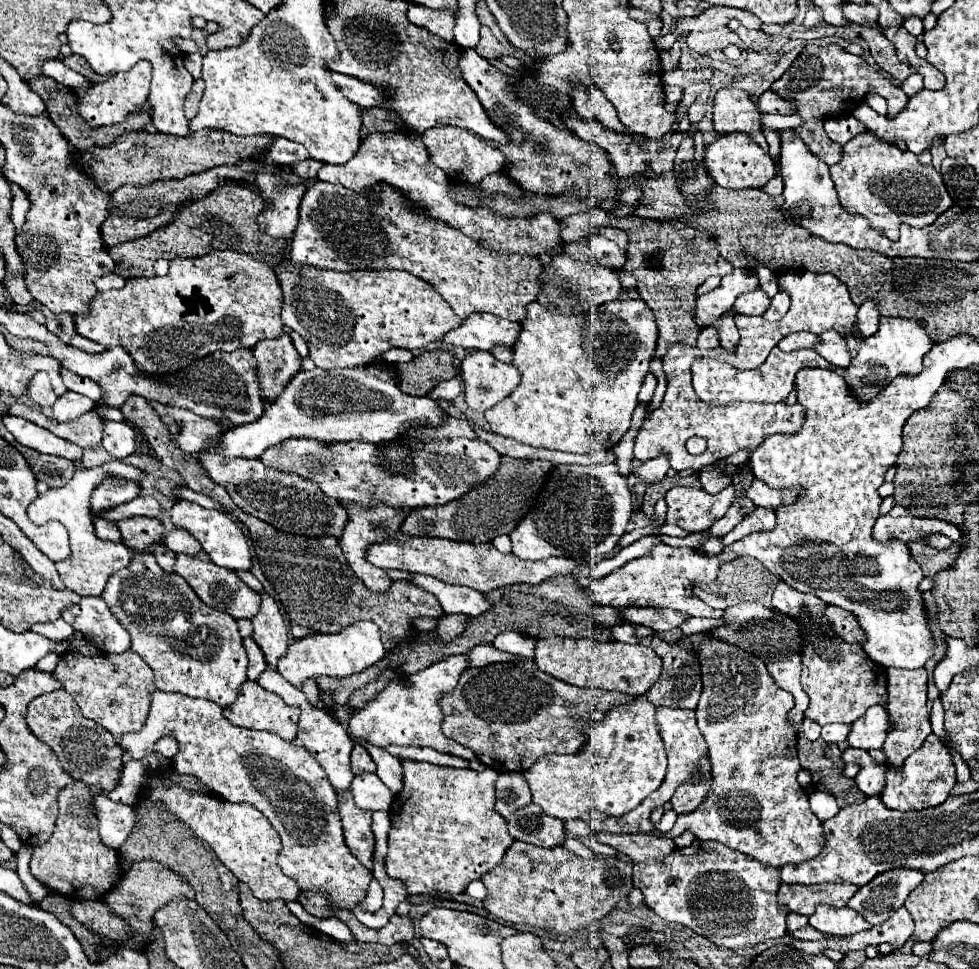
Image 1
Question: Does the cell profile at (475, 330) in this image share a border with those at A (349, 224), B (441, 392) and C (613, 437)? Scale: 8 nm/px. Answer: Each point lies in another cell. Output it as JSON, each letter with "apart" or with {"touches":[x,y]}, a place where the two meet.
{"A":{"touches":[493,314]},"B":"apart","C":{"touches":[518,335]}}

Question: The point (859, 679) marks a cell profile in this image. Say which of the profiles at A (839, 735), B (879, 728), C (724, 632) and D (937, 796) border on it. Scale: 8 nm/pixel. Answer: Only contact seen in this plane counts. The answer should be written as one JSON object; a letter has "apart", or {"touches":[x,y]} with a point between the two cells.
{"A":{"touches":[836,723]},"B":{"touches":[867,710]},"C":{"touches":[801,653]},"D":"apart"}

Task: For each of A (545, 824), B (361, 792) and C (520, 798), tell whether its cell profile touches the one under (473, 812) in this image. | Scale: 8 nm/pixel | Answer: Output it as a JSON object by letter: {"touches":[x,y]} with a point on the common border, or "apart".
{"A":{"touches":[509,831]},"B":{"touches":[391,803]},"C":{"touches":[495,800]}}

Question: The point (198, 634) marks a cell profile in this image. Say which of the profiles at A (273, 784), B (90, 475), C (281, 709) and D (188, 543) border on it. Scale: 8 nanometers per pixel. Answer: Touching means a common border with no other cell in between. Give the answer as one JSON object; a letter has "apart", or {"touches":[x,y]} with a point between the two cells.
{"A":{"touches":[191,696]},"B":{"touches":[113,575]},"C":{"touches":[237,695]},"D":"apart"}

